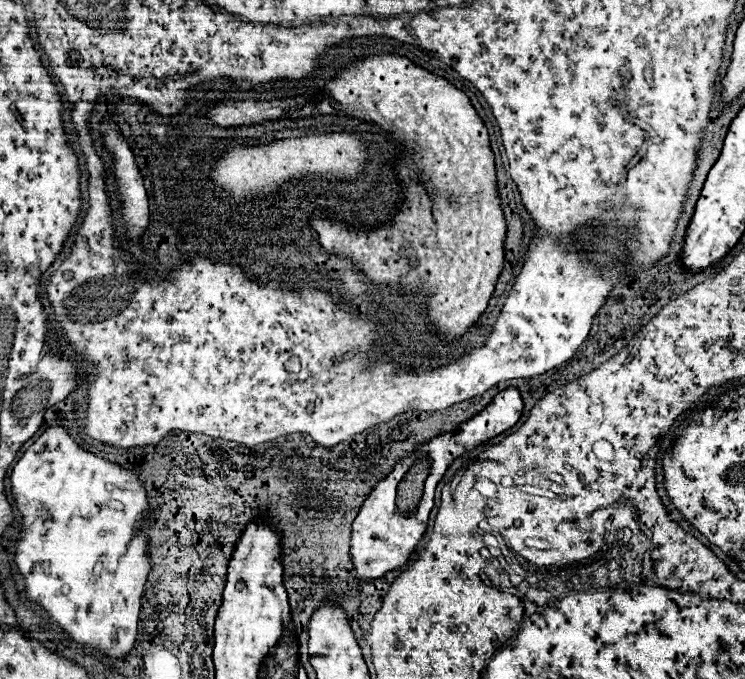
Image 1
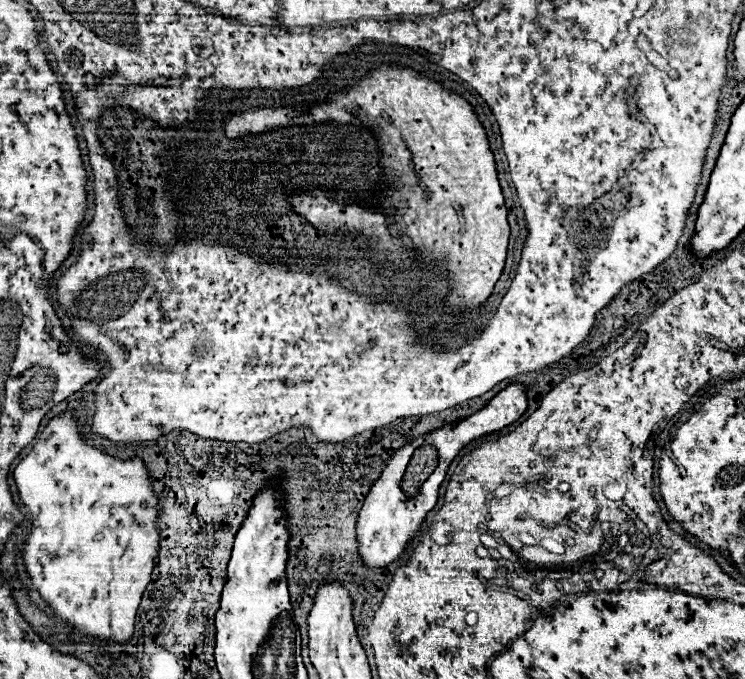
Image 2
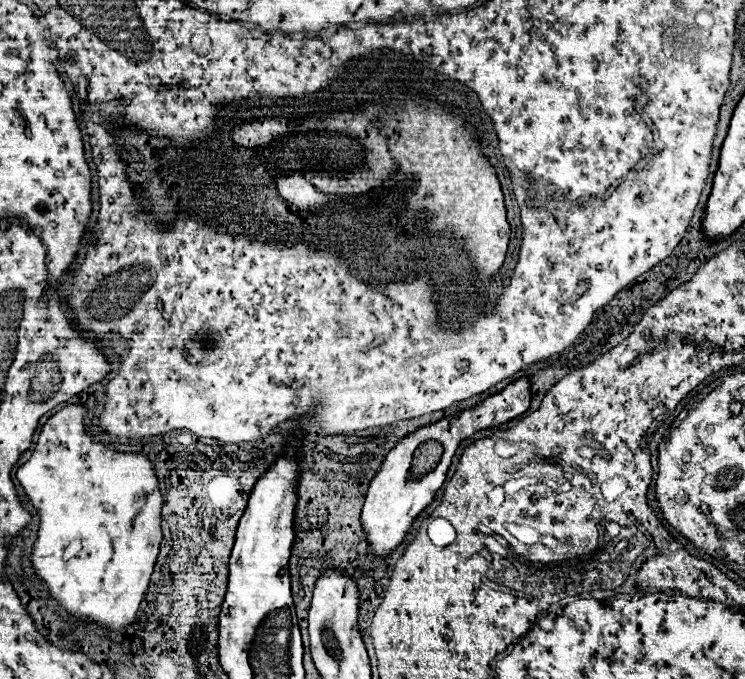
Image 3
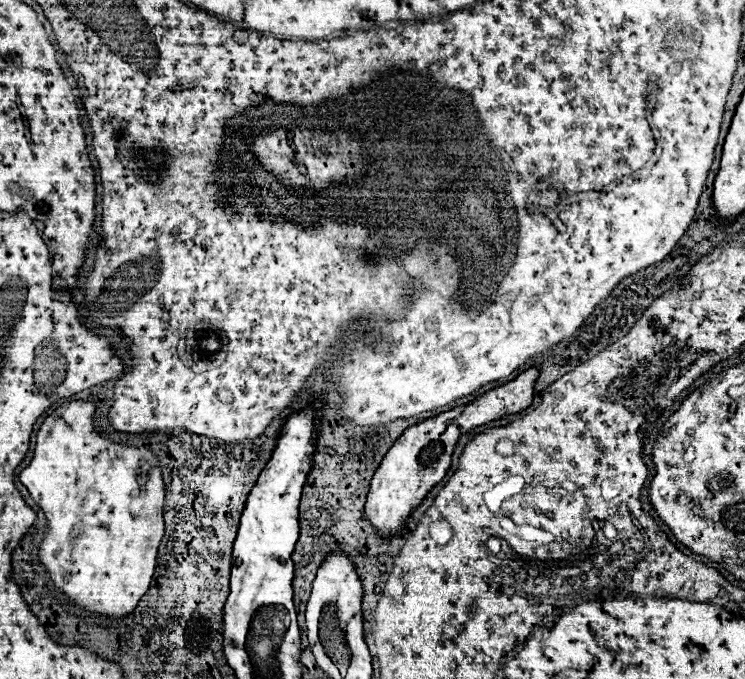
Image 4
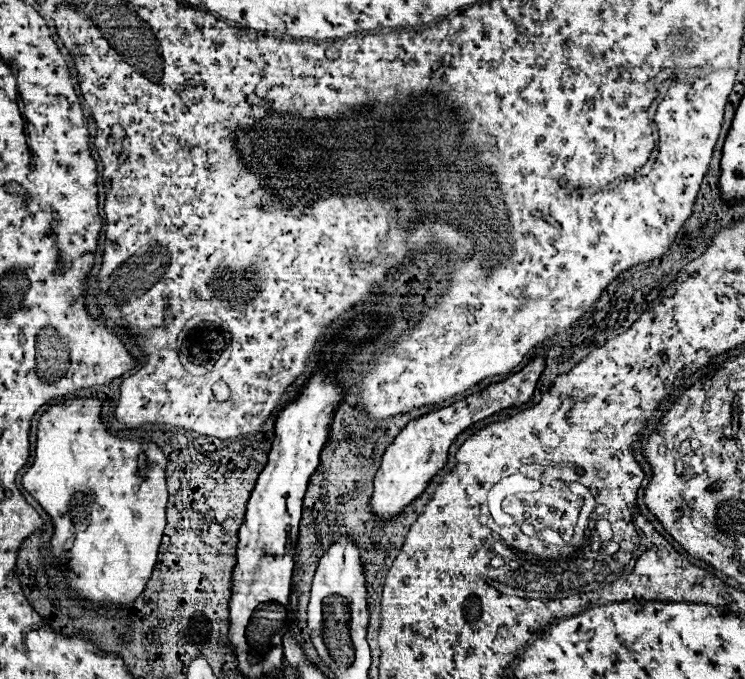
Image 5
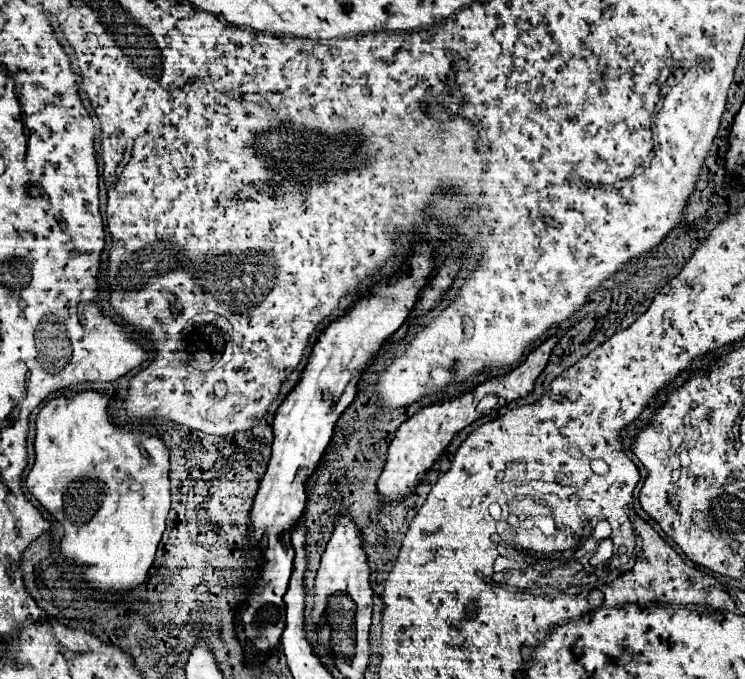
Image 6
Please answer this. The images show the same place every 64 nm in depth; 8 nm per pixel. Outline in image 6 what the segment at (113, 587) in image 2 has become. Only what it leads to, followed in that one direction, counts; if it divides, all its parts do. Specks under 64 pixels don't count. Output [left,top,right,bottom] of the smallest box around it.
[26,390,170,592]

